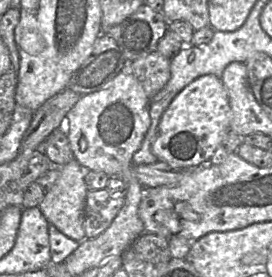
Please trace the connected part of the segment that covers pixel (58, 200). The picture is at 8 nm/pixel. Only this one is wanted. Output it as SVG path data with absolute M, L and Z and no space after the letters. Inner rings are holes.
M76 159L59 167L60 175L51 189L45 194L43 200L38 205L40 211L47 219L48 223L54 225L61 233L67 237L82 241L85 237L83 228L84 208L88 188L85 184L85 171Z

